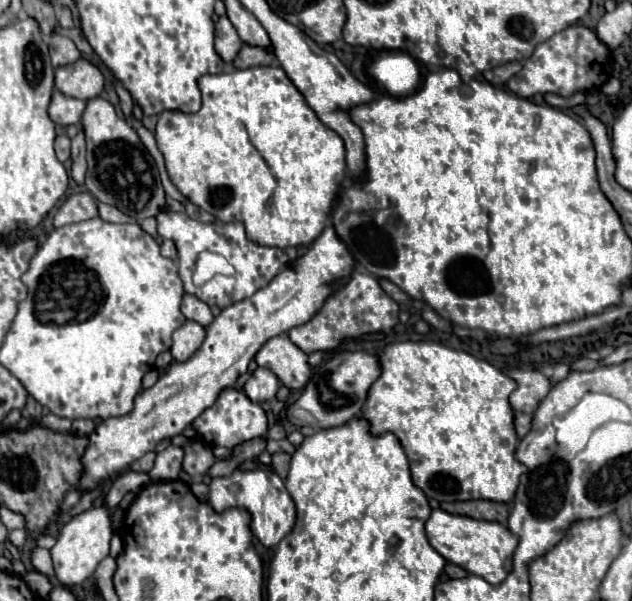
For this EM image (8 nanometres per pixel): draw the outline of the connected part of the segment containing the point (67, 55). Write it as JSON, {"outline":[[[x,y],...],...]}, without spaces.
{"outline":[[[57,32],[49,38],[49,54],[51,54],[53,66],[65,66],[81,58],[81,52],[73,44],[73,40]]]}

